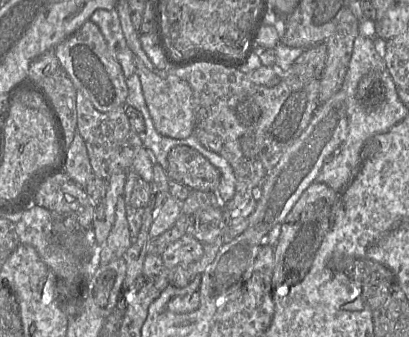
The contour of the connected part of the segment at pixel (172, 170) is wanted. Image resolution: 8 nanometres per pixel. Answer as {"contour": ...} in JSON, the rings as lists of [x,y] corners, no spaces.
{"contour":[[[186,145],[173,147],[167,156],[167,169],[162,168],[168,179],[190,190],[214,192],[220,182],[219,170],[201,153]]]}

